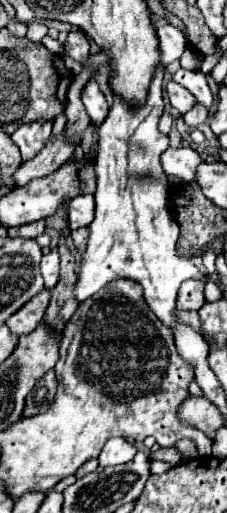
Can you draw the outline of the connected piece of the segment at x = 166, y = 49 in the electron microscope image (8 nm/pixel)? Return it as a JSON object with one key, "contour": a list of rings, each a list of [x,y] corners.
{"contour":[[[163,25],[161,29],[157,29],[157,37],[159,37],[161,59],[165,61],[165,65],[177,61],[183,55],[187,47],[187,39],[179,29],[175,29],[173,25]]]}

